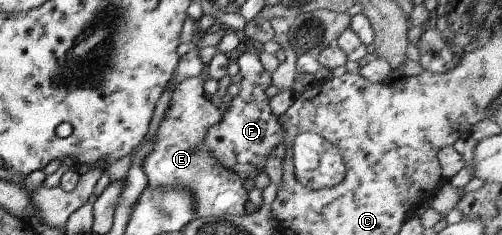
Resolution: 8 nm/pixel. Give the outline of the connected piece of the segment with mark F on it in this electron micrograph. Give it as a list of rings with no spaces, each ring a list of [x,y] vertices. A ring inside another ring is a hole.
[[[242,52],[238,56],[238,74],[241,76],[237,84],[238,95],[232,97],[226,109],[222,111],[220,122],[212,124],[204,132],[204,140],[200,144],[228,170],[232,170],[240,182],[253,179],[260,172],[264,172],[264,162],[268,160],[275,147],[282,144],[284,130],[280,126],[279,117],[272,114],[268,106],[268,98],[264,90],[271,84],[271,74],[260,63],[254,52]]]

